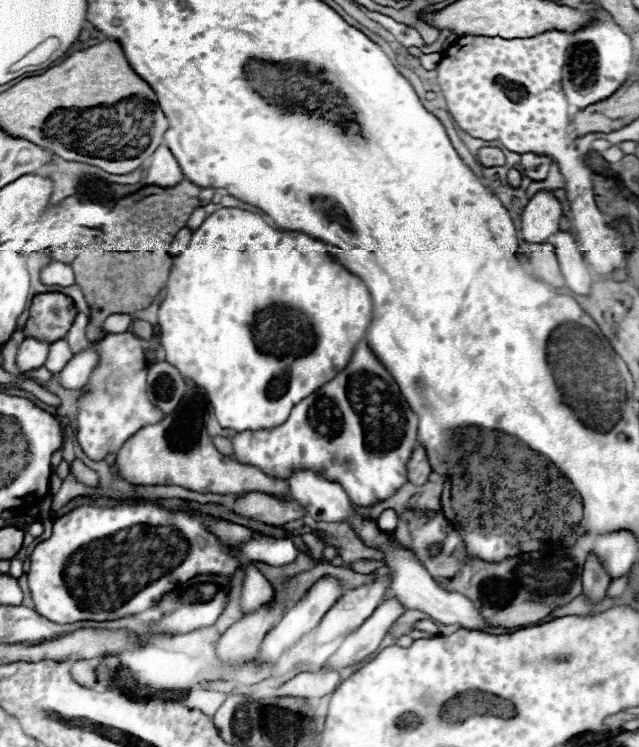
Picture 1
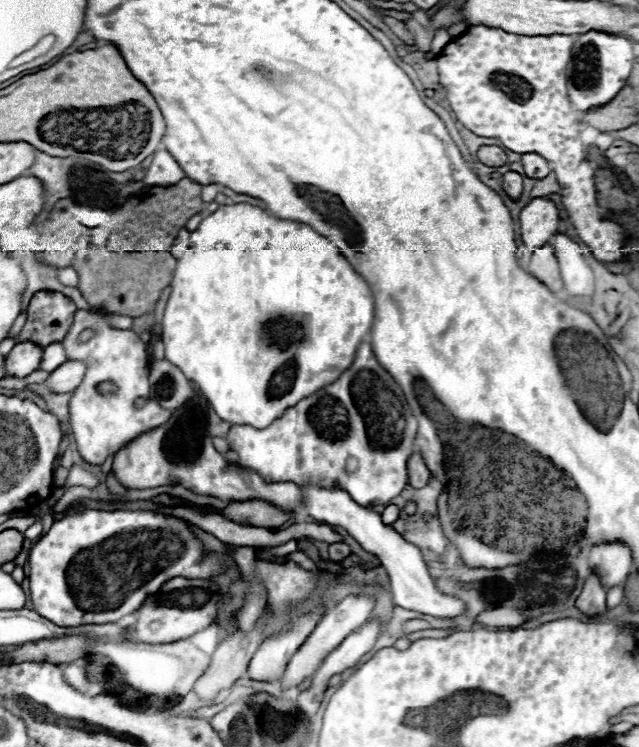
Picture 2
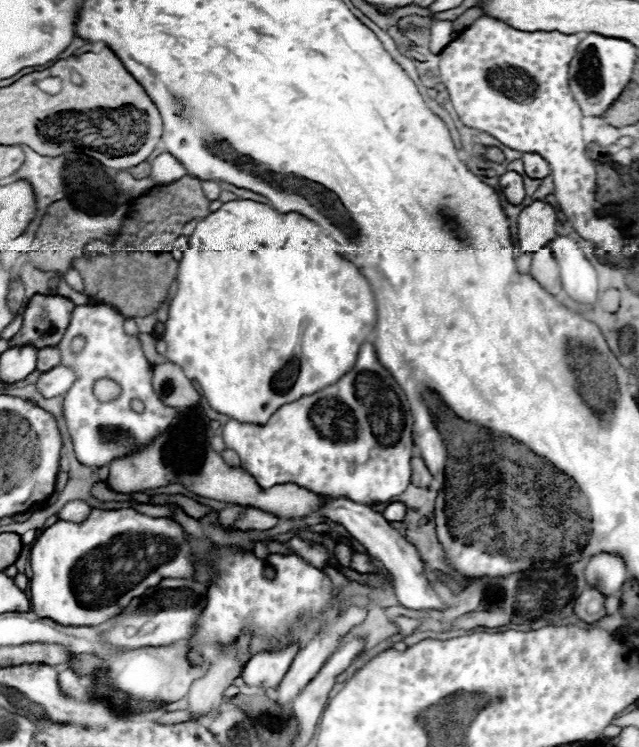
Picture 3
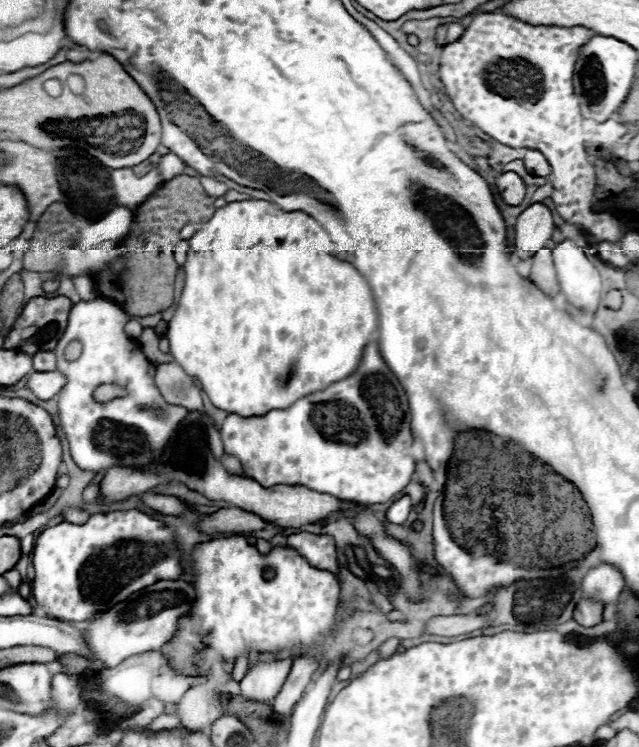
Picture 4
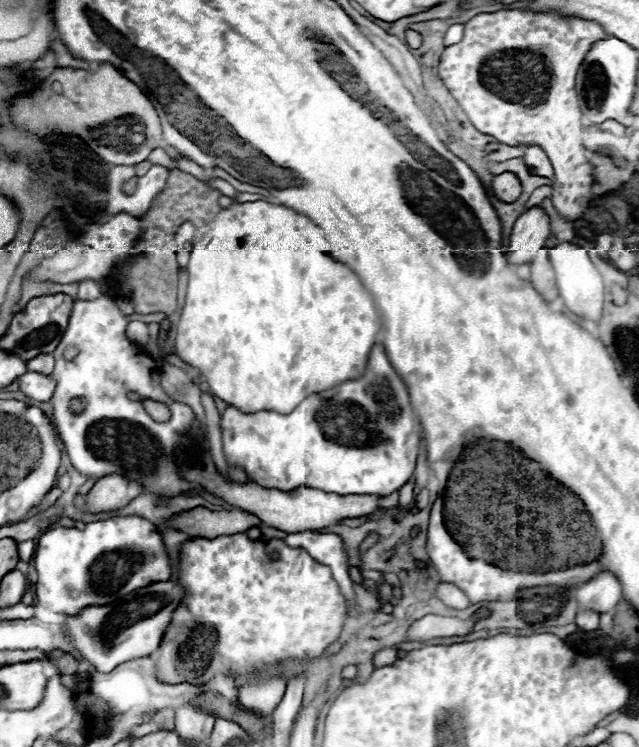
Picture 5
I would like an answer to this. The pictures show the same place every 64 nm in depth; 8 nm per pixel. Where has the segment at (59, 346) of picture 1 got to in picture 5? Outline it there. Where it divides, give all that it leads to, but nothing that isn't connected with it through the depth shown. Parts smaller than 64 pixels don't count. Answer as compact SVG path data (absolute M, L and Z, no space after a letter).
M40 354L38 358L32 358L28 364L26 364L26 368L30 370L30 372L38 372L38 374L52 374L52 370L54 370L54 356L52 354Z

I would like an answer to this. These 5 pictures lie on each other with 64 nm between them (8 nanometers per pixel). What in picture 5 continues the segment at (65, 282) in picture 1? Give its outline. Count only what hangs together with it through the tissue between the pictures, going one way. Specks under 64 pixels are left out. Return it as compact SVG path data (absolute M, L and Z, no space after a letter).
M86 280L86 282L80 282L80 288L78 288L78 300L96 300L100 298L102 292L100 292L100 286L92 280Z

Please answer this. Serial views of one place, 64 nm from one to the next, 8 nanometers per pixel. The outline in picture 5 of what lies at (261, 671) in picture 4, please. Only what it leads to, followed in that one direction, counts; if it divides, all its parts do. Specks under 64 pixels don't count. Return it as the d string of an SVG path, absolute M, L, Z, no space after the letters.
M280 676L250 680L240 688L240 704L258 716L270 716L284 696L286 682Z

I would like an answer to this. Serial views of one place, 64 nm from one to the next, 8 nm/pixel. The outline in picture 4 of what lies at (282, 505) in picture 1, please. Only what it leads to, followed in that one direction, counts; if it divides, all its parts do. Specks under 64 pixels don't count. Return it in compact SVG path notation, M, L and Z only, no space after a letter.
M222 508L214 514L204 514L196 528L204 534L244 534L268 528L268 522L242 508Z

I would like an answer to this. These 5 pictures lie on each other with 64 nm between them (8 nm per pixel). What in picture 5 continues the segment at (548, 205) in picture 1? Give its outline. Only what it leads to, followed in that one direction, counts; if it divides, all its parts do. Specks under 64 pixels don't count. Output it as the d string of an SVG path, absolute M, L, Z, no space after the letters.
M538 206L526 210L512 228L506 260L514 266L534 260L538 250L544 248L548 236L550 236L550 220L544 214L544 210Z

